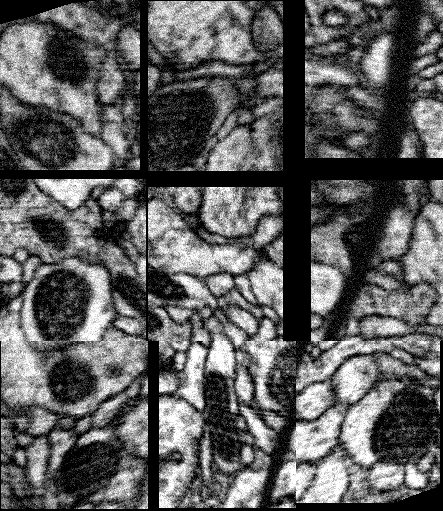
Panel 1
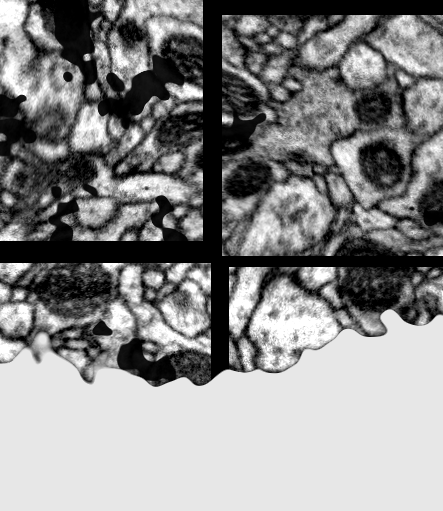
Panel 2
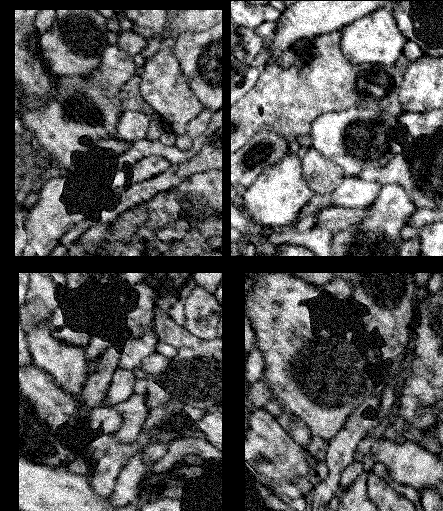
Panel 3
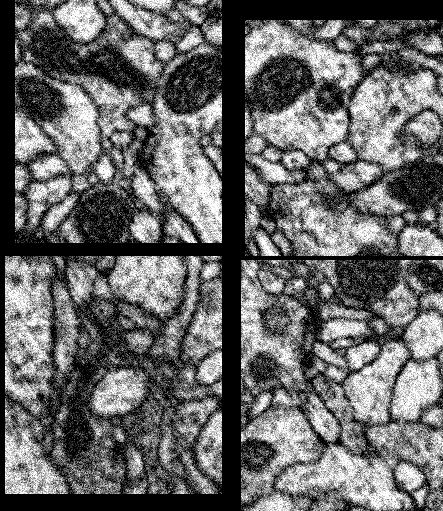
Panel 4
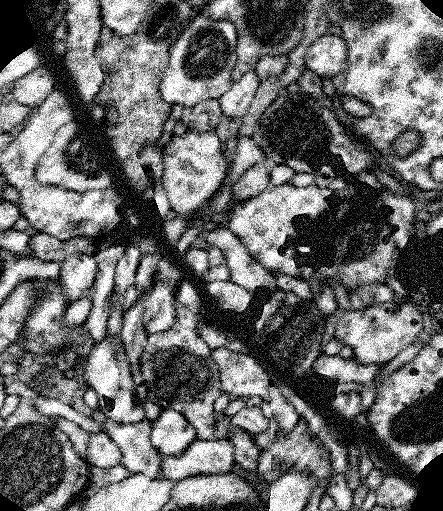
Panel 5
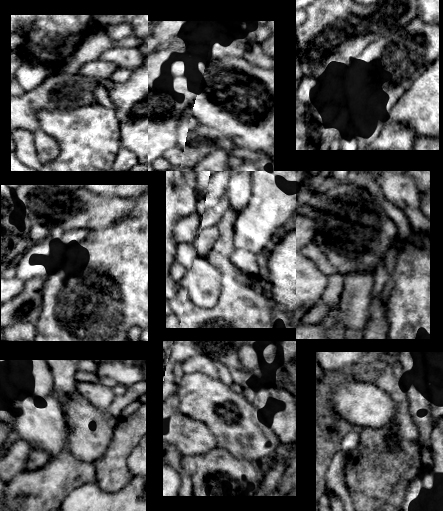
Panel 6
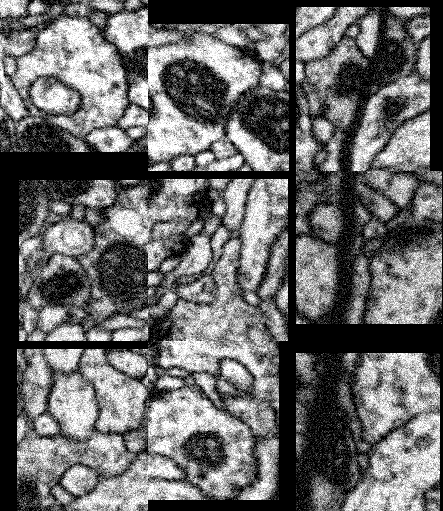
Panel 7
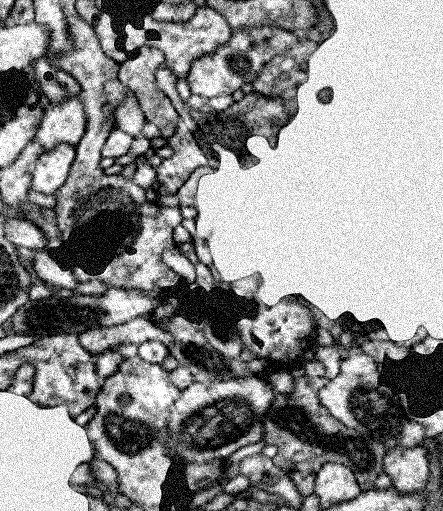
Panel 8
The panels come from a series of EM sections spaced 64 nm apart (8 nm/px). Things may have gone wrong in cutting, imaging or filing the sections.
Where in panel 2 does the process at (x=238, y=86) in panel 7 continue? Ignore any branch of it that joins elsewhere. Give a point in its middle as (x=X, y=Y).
(x=128, y=46)

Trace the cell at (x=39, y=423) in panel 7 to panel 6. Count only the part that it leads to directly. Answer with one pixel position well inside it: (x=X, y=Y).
(x=37, y=459)

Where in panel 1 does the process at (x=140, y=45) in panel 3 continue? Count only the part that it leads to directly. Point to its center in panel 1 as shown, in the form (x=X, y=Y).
(x=40, y=421)

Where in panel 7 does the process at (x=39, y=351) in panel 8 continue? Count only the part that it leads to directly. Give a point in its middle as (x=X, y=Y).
(x=72, y=50)

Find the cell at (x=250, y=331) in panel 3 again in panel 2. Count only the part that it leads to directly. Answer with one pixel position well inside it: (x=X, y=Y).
(x=295, y=216)

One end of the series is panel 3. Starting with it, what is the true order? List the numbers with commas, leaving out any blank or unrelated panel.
3, 5, 2, 1, 8, 6, 4, 7

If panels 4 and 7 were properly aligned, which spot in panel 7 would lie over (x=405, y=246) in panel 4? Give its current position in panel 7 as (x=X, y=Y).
(x=87, y=237)

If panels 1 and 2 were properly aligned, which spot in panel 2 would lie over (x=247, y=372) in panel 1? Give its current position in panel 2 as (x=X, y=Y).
(x=86, y=215)

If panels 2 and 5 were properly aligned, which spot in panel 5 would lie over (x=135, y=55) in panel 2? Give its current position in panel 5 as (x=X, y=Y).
(x=63, y=203)

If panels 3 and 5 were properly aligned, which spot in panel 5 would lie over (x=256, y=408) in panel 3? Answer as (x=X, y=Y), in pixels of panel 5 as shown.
(x=335, y=321)

